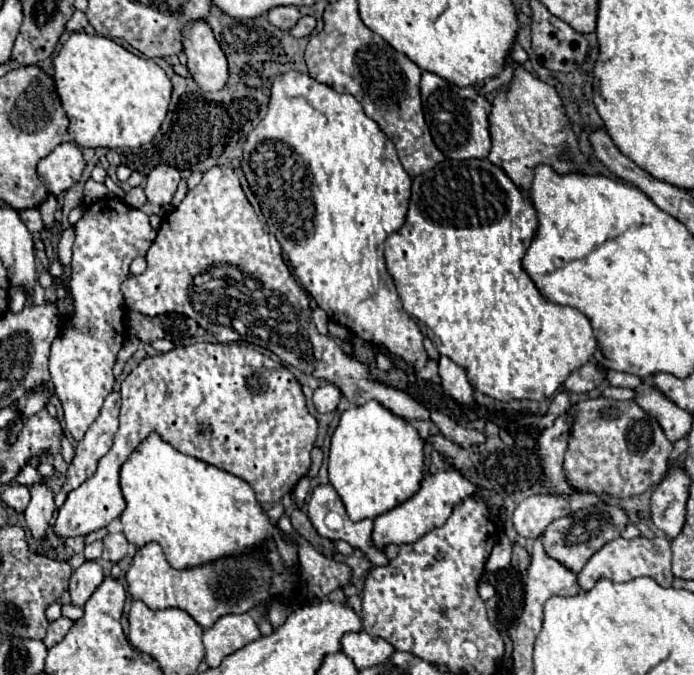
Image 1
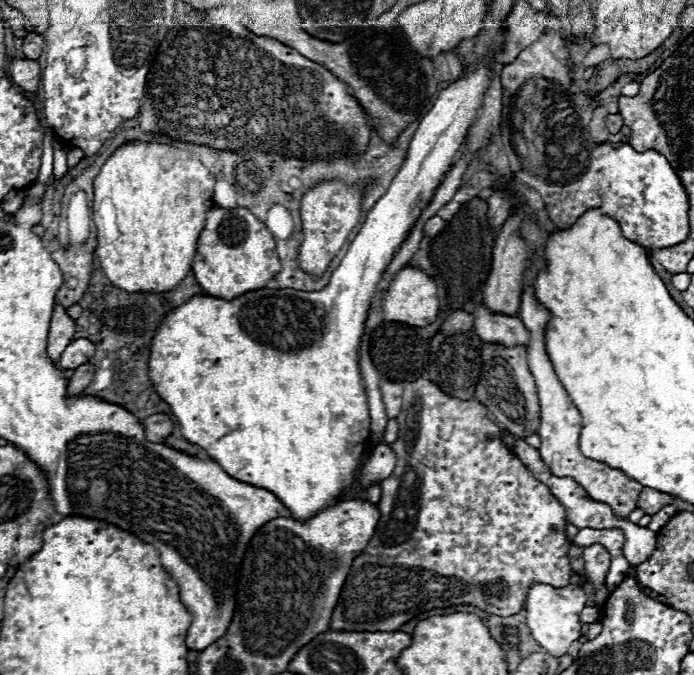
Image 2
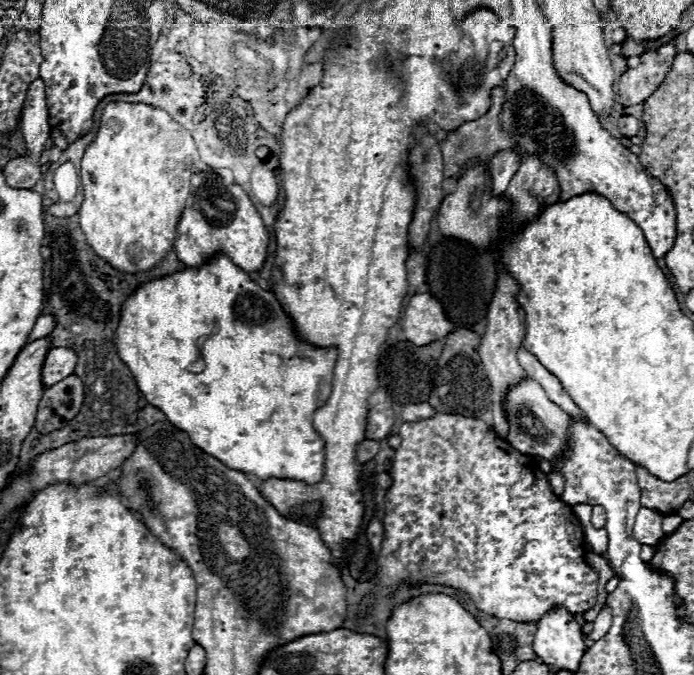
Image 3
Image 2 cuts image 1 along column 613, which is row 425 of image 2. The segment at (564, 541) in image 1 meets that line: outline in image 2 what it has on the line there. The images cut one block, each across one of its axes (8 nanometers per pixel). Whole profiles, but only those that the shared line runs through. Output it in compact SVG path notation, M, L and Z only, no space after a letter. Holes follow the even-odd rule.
M488 344L482 350L482 374L476 386L476 400L488 408L488 412L504 424L504 428L516 438L528 438L540 428L540 402L534 376L528 366L526 348L514 346L504 348L498 344Z

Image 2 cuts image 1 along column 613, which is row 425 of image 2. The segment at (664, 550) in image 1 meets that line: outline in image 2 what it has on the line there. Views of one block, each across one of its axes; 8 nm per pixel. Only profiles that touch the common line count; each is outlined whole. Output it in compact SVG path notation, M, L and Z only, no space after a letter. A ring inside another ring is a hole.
M524 226L522 234L526 236L528 242L532 242L534 246L538 246L538 258L534 262L534 266L526 272L526 284L524 284L524 292L522 292L522 304L520 304L520 312L518 318L526 324L528 332L530 332L530 348L528 348L528 366L530 372L536 380L536 388L538 388L538 400L540 400L540 428L538 428L538 436L540 436L540 456L542 462L546 464L546 468L550 470L552 476L568 476L574 482L582 484L582 488L586 490L586 494L602 504L608 504L614 514L618 514L620 518L628 518L632 510L638 508L638 496L642 492L642 484L634 482L632 478L628 478L622 470L618 468L610 468L602 462L590 460L586 456L582 456L580 448L578 448L578 436L580 436L580 428L582 428L582 418L578 408L572 404L572 400L568 398L566 390L562 388L560 380L554 374L554 368L546 356L546 348L544 348L544 328L546 322L550 320L550 314L546 308L542 308L536 298L534 298L534 288L532 282L538 274L538 270L544 266L540 254L544 250L544 242L546 242L546 232L540 232L538 228L530 228Z

